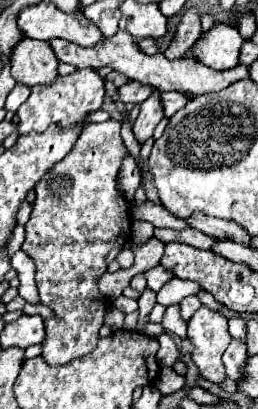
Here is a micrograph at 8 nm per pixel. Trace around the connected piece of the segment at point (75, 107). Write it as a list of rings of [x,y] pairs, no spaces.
[[[76,70],[70,76],[58,76],[52,86],[34,86],[28,100],[16,110],[18,114],[18,132],[44,132],[50,124],[58,124],[62,128],[68,126],[82,126],[86,124],[86,118],[90,112],[96,112],[102,108],[104,102],[104,80],[102,76],[92,70]]]

